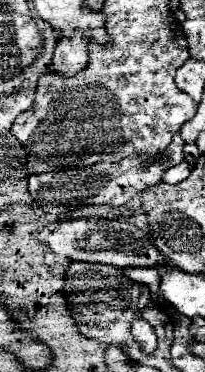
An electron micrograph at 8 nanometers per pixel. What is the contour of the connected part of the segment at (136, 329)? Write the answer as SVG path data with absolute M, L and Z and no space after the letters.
M137 318L131 328L133 328L133 338L141 344L141 350L151 354L155 350L155 346L157 346L157 338L155 338L153 328L143 318Z

